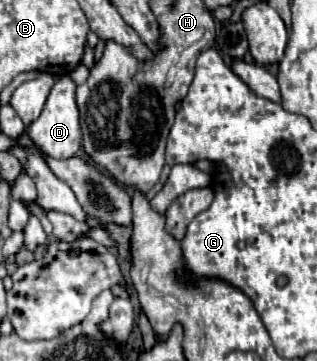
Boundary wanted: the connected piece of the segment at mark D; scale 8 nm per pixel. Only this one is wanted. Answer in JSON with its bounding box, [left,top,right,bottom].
[26,76,82,158]

